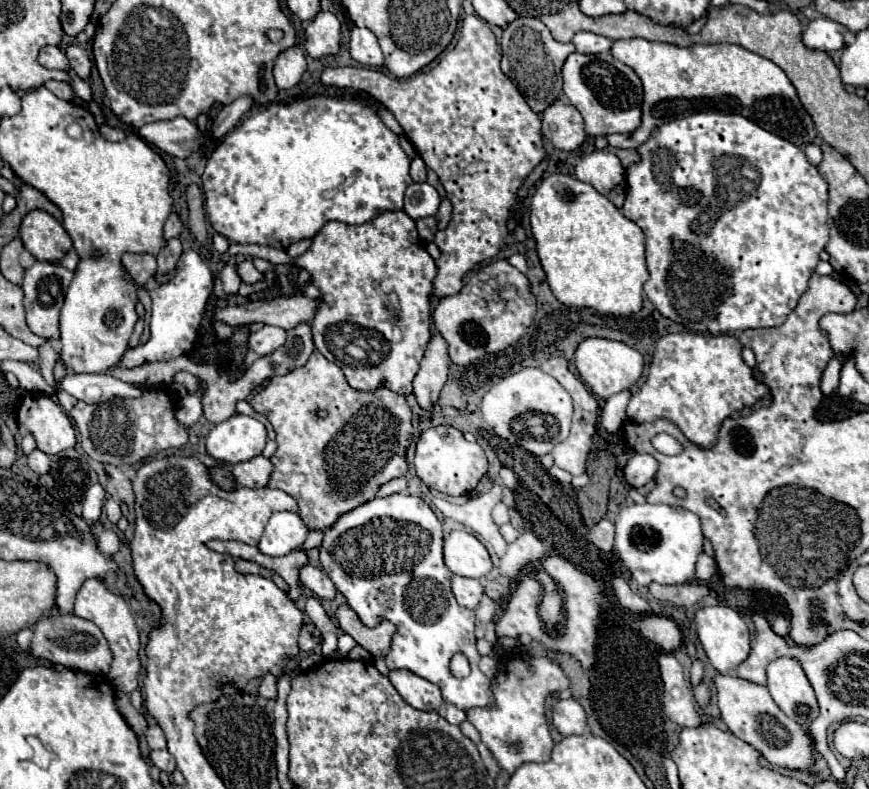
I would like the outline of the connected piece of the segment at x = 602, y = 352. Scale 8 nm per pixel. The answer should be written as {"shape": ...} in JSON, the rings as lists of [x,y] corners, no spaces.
{"shape":[[[583,339],[575,351],[575,367],[581,375],[581,379],[585,381],[585,385],[589,385],[589,389],[601,397],[607,399],[615,393],[621,393],[625,389],[631,389],[641,373],[643,373],[643,357],[639,351],[635,351],[633,347],[621,343],[621,341],[611,341],[611,339]]]}

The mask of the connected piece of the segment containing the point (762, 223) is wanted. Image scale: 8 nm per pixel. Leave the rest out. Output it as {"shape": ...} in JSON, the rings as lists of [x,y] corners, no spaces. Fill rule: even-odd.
{"shape":[[[693,113],[685,119],[675,119],[663,123],[651,131],[651,137],[637,147],[639,161],[627,167],[627,197],[625,197],[625,217],[637,223],[645,235],[645,259],[649,279],[643,287],[647,299],[659,309],[663,317],[673,319],[675,323],[685,325],[691,331],[699,333],[735,333],[743,329],[757,327],[779,327],[785,323],[787,315],[797,307],[799,297],[807,289],[807,281],[813,275],[819,253],[829,241],[829,223],[827,223],[827,183],[819,175],[817,167],[809,165],[805,153],[793,143],[761,129],[743,115],[723,115],[723,113]]]}

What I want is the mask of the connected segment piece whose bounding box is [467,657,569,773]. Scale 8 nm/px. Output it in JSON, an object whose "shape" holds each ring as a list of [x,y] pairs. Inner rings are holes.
{"shape":[[[515,657],[493,681],[495,707],[467,711],[467,719],[477,727],[481,741],[491,749],[503,771],[513,773],[527,761],[547,761],[553,739],[545,719],[545,699],[551,691],[565,687],[569,687],[569,679],[555,661],[547,657],[537,657],[531,661]]]}

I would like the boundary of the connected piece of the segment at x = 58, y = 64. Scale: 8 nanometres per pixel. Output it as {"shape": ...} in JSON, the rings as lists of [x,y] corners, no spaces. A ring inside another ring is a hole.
{"shape":[[[47,45],[39,51],[39,63],[47,69],[61,69],[61,71],[69,69],[69,59],[59,47],[53,47],[53,45]]]}

